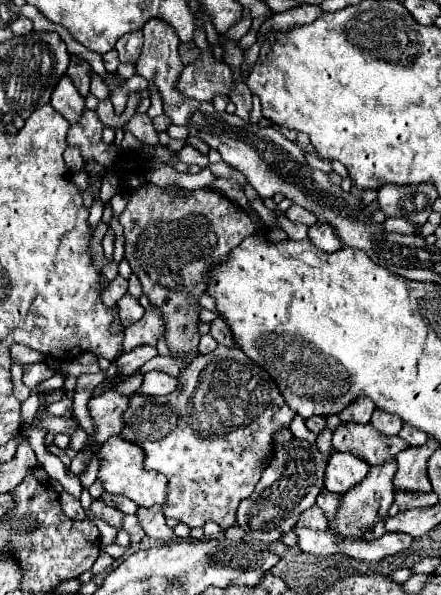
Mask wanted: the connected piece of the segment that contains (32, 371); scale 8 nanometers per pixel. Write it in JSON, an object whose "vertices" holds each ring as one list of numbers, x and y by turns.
{"vertices":[[32,363,32,365,24,365,24,385,28,389,34,389,38,383,50,379,54,375,54,371,46,365,46,363]]}

